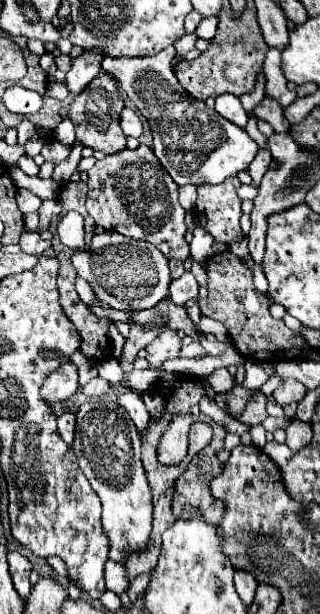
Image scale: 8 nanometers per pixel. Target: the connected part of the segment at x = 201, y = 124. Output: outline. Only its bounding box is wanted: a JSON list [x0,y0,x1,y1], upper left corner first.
[101,45,259,185]

